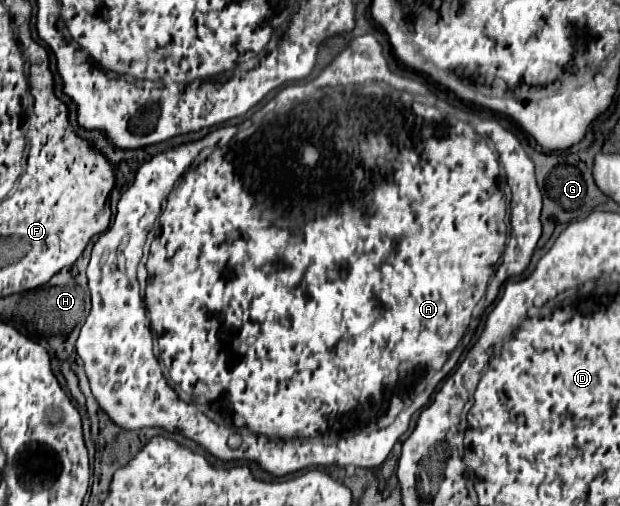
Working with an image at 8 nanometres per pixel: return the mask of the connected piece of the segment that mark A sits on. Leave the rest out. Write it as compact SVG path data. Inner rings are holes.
M365 34L365 36L357 36L357 38L351 38L351 40L349 40L349 42L347 42L347 46L345 46L345 48L343 48L343 52L341 52L341 54L337 54L337 56L335 56L335 58L333 58L333 60L331 60L331 64L329 64L329 66L327 66L327 68L323 68L323 70L321 70L321 72L319 72L319 76L317 76L317 78L313 78L313 80L309 80L309 82L305 82L305 84L295 84L295 86L285 86L285 88L283 88L283 90L281 90L281 92L279 92L279 94L277 94L277 96L275 96L275 98L273 98L273 100L271 100L271 102L267 102L267 104L265 104L265 106L263 106L263 108L261 108L261 110L259 110L259 112L255 112L255 114L253 114L253 116L251 116L251 118L249 118L249 120L245 120L245 122L243 122L243 124L239 124L239 126L234 126L234 125L228 125L228 126L222 126L222 127L221 127L221 128L218 128L218 129L217 129L217 130L214 130L214 131L212 131L212 132L211 132L211 133L210 133L210 134L208 134L208 135L207 135L207 136L205 136L205 137L204 137L204 138L201 138L201 140L195 140L195 141L192 141L192 142L183 142L183 144L179 144L179 146L175 146L175 148L171 148L171 150L167 150L167 152L161 152L161 154L157 154L157 156L153 156L153 158L151 158L151 160L149 160L149 162L145 162L145 164L143 164L143 166L141 166L141 168L139 168L139 172L137 172L137 176L135 176L135 182L133 182L133 184L131 184L131 188L129 188L129 190L127 190L127 192L125 192L125 194L123 194L123 196L121 196L121 198L119 198L119 204L117 204L117 214L115 214L115 220L113 220L113 222L111 222L111 224L109 224L109 228L107 228L107 230L105 230L105 234L101 234L101 236L99 236L99 238L97 238L97 242L95 242L95 246L93 246L93 252L91 252L91 262L89 262L89 266L87 266L87 280L89 280L89 290L91 290L91 312L89 312L89 316L87 316L87 320L85 320L85 324L83 324L83 328L81 328L81 334L79 334L79 340L77 340L77 354L79 354L79 356L81 356L81 360L83 360L83 362L85 362L85 372L87 372L87 378L89 378L89 382L91 382L91 392L93 392L93 396L95 396L95 400L97 400L97 402L99 402L99 406L101 406L101 410L105 410L105 414L107 414L107 416L109 416L109 420L113 420L113 424L117 424L117 426L121 426L121 428L125 428L125 430L141 430L141 428L165 428L165 430L167 430L167 432L179 432L179 434L181 434L181 436L185 436L185 438L189 438L189 440L193 440L193 442L197 442L197 444L199 444L199 446L201 446L201 448L205 448L205 450L207 450L207 452L209 452L209 454L211 454L211 456L215 456L215 458L217 458L217 460L221 460L221 462L231 462L231 460L249 460L249 462L255 462L255 464L257 464L257 466L259 466L259 468L261 468L261 470L265 470L265 472L269 472L269 474L271 474L271 476L287 476L287 474L293 474L293 472L297 472L297 470L303 470L303 468L307 468L307 466L339 466L339 468L345 468L345 466L357 466L357 468L377 468L377 466L381 466L381 464L383 464L383 460L385 460L385 458L387 458L387 454L389 454L389 450L391 450L391 448L393 448L393 444L395 444L395 442L397 442L397 440L399 440L399 436L401 436L401 434L405 434L405 432L407 432L407 428L409 428L409 420L411 420L411 416L413 416L413 414L415 414L415 410L419 410L419 408L423 408L423 406L425 406L425 404L427 404L427 402L429 402L429 398L431 398L431 394L433 394L433 390L435 390L435 386L437 386L437 384L439 384L439 382L441 382L441 380L443 380L443 378L445 378L445 376L447 376L447 374L449 374L449 372L451 372L451 370L453 370L453 366L455 366L455 364L457 364L457 360L459 360L459 356L461 356L461 354L463 354L463 352L453 352L453 348L455 348L455 346L457 346L457 344L459 344L459 342L461 342L461 336L463 336L463 334L465 334L465 328L467 328L467 326L469 326L469 320L471 320L471 314L473 314L473 308L475 308L475 306L485 306L485 309L487 309L487 308L488 308L488 307L489 307L489 306L490 306L490 305L492 305L492 304L493 304L493 303L494 303L494 302L493 302L493 301L495 301L495 300L496 300L496 298L497 298L497 294L499 294L499 288L501 288L501 284L503 284L503 282L505 282L505 280L507 280L507 278L511 278L511 276L519 276L519 274L521 274L521 272L525 272L525 268L527 268L527 266L529 266L529 262L531 262L531 256L533 256L533 252L535 252L535 248L537 248L537 242L539 242L539 238L541 238L541 220L539 220L539 216L541 216L541 192L539 192L539 188L537 188L537 182L535 182L535 166L533 166L533 162L531 162L531 160L529 160L529 156L527 156L527 153L526 153L526 151L525 151L525 149L524 149L524 146L523 146L523 144L522 144L522 143L521 143L521 141L520 141L520 140L519 140L519 138L518 138L518 137L517 137L517 136L516 136L516 135L515 135L515 134L514 134L514 133L513 133L513 132L512 132L512 131L510 131L510 130L508 130L508 129L505 129L505 128L503 128L503 126L502 126L502 125L501 125L501 123L500 123L500 122L499 122L499 120L497 120L497 119L496 119L496 118L491 118L491 117L482 117L482 116L481 116L481 115L479 115L479 114L478 114L478 113L474 113L474 114L473 114L473 113L472 113L472 112L470 112L470 113L469 113L469 112L467 112L467 111L465 111L465 110L462 110L462 109L460 109L460 108L457 108L457 107L455 107L455 106L453 106L453 105L451 105L451 104L450 104L450 103L449 103L449 102L448 102L448 101L447 101L447 100L445 100L445 99L441 99L441 98L440 98L440 97L438 97L438 96L437 96L437 95L436 95L436 94L435 94L435 92L434 92L434 91L433 91L433 90L432 90L432 89L431 89L431 87L430 87L430 86L428 86L428 85L427 85L427 84L425 84L425 83L424 83L424 82L423 82L423 81L420 81L420 80L417 80L417 79L413 79L413 78L411 78L411 77L409 77L409 76L397 76L397 72L391 72L391 70L389 70L389 66L387 66L387 62L385 62L385 58L383 58L383 54L381 54L381 46L379 46L379 42L377 42L377 40L375 40L375 36L371 36L371 34ZM207 146L210 146L210 148L215 148L215 147L217 147L217 148L215 148L215 150L213 150L213 152L211 152L211 154L209 154L209 156L207 156L207 158L205 158L205 160L203 160L203 162L197 162L197 164L193 164L193 163L194 163L194 161L195 161L195 159L196 159L196 158L197 158L197 154L199 154L199 153L200 153L200 151L202 151L202 150L203 150L203 149L205 149L205 148L206 148L206 147L207 147ZM385 152L389 152L389 156L391 156L391 158L395 158L395 160L389 160L389 164L393 164L393 168L389 168L389 176L385 176L385 180L381 180L381 176L377 176L377 160L379 160L379 156L381 156L381 162L385 162ZM165 198L167 198L167 206L165 206L165 210L163 210L163 212L161 212L161 216L159 216L159 234L157 234L157 236L155 236L155 240L153 240L153 244L151 244L151 254L149 254L149 260L147 260L147 272L149 272L149 278L147 278L147 290L145 290L145 304L147 304L147 310L149 310L149 320L151 320L151 328L150 328L150 322L149 322L149 320L148 320L148 318L147 318L147 317L146 317L146 314L145 314L145 304L141 304L141 300L143 300L143 298L141 298L141 294L139 294L139 284L137 284L137 276L135 276L135 274L137 274L137 264L139 264L139 260L141 260L141 250L143 250L143 244L145 244L145 242L146 242L146 238L147 238L147 234L149 234L149 230L151 230L151 229L152 229L152 228L153 228L153 222L155 222L155 218L157 218L157 214L159 214L159 210L161 210L161 202L163 202L163 200L165 200ZM321 198L333 198L333 204L329 204L329 208L325 208L325 210L313 210L313 206L315 206L315 204L317 204L317 202L319 202L319 200L321 200ZM151 330L153 330L153 332L155 332L155 334L157 334L157 344L159 344L159 360L157 360L157 358L156 358L156 356L155 356L155 354L153 354L153 342L154 342L154 334L153 334L153 332L152 332L152 331L151 331ZM231 434L239 434L239 436L241 436L241 446L239 446L239 448L231 448L231 446L229 446L229 444L227 444L227 440L229 440L229 436L231 436ZM361 444L365 444L365 446L367 446L367 444L377 444L377 456L361 456Z

